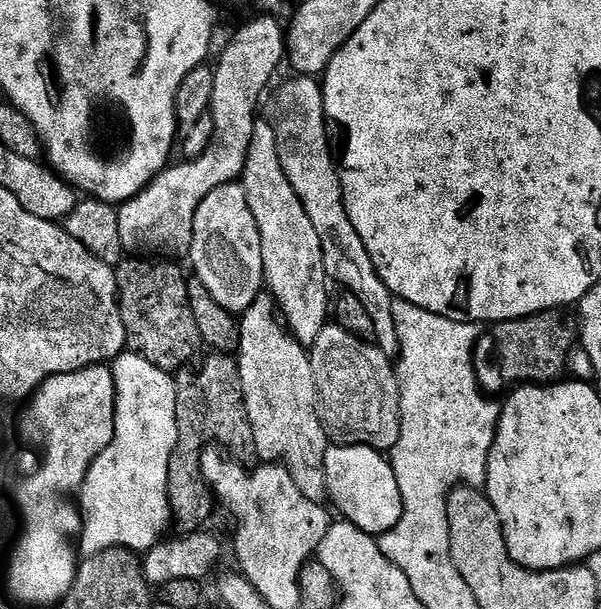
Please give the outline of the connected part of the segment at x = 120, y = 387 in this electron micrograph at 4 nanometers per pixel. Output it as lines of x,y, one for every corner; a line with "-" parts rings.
135,352
121,354
115,362
111,363
110,369
112,375
116,378
116,423
114,424
114,436
106,449
98,455
92,467
88,469
86,480
81,484
78,491
78,513
82,519
82,525
78,533
78,550
84,556
97,554
103,550
118,548
119,546
123,550
147,552
165,537
164,529
167,528
168,522
170,526
170,519
172,518
172,508
168,504
168,469
170,468
170,456
180,439
180,417
176,415
177,379
172,379
175,377
169,371
150,364
150,360
146,360
142,355

